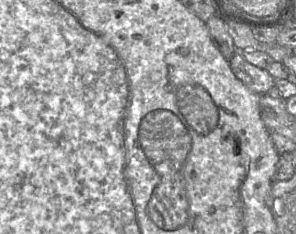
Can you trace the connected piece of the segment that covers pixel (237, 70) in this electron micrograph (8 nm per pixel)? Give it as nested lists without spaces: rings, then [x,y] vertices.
[[[236,51],[229,59],[234,75],[251,91],[263,95],[275,85],[275,79],[266,69],[256,67],[245,60],[240,51]]]

